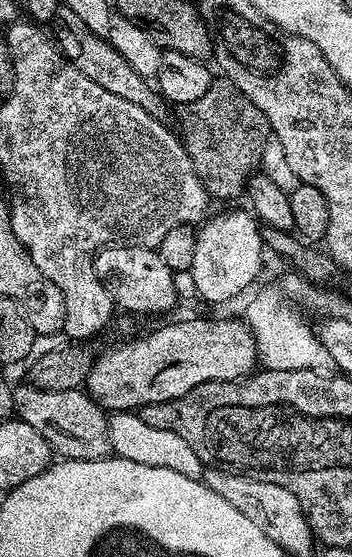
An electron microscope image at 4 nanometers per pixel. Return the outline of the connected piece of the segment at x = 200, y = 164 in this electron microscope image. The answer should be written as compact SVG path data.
M225 77L212 78L202 97L182 104L178 111L177 134L208 196L212 200L235 199L238 195L240 198L251 176L260 170L263 154L272 138L265 113Z

